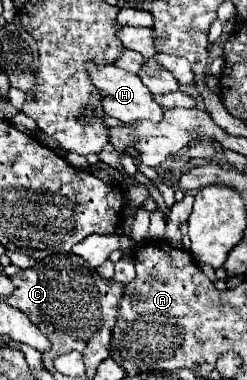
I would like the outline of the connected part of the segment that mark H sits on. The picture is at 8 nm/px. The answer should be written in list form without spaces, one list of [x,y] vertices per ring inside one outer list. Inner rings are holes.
[[[87,64],[89,76],[95,84],[95,88],[101,92],[103,96],[103,108],[111,118],[121,120],[123,124],[137,124],[137,120],[161,120],[163,116],[163,108],[153,100],[151,92],[145,88],[145,84],[141,82],[141,78],[137,74],[129,74],[117,66],[103,66],[97,68],[93,64]]]

